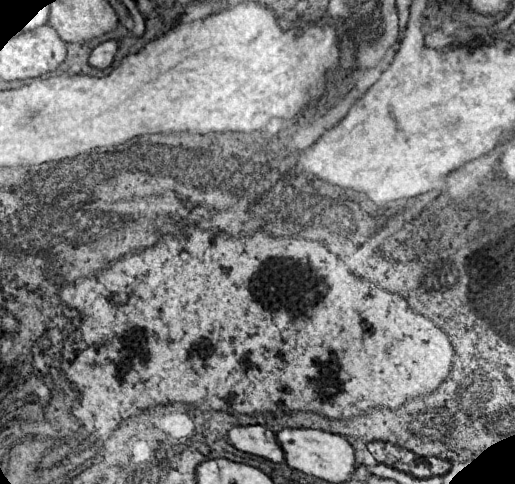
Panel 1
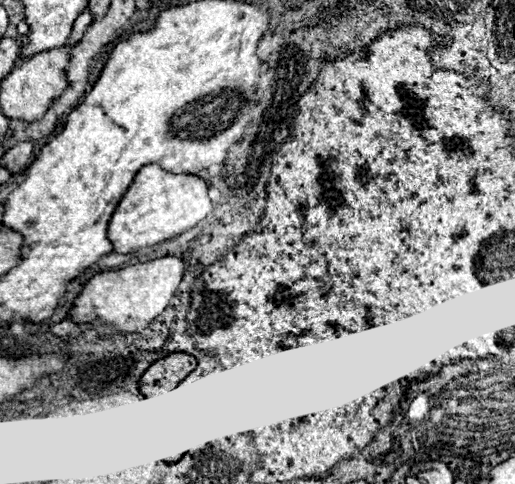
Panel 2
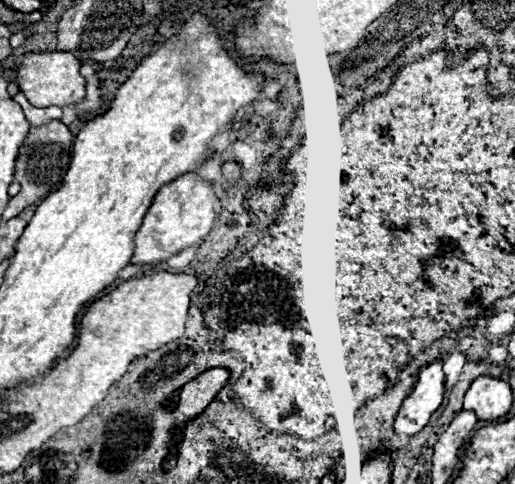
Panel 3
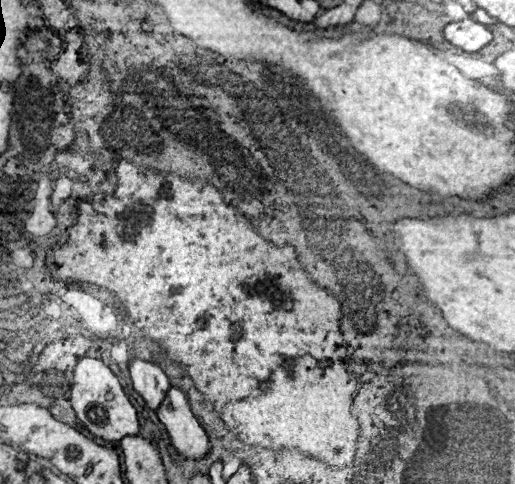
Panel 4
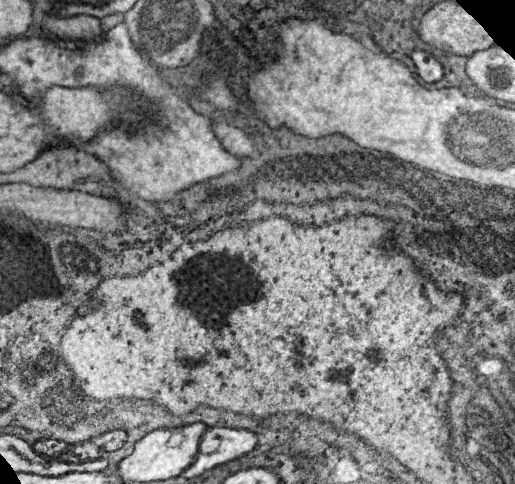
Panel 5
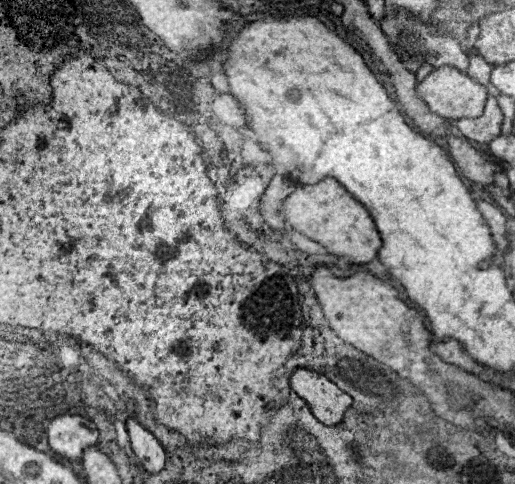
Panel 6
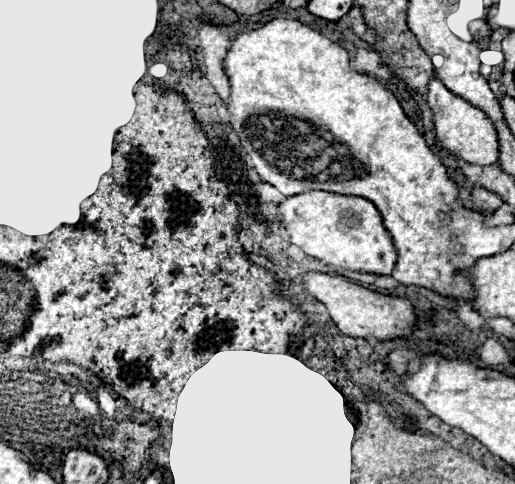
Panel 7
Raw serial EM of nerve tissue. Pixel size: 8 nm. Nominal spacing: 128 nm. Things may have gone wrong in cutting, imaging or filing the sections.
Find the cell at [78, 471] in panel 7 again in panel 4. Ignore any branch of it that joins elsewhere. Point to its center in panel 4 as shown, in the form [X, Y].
[97, 397]

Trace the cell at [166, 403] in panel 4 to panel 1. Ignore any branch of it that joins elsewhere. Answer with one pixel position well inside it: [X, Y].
[323, 454]

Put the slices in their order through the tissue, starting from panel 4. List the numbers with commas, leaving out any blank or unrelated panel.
4, 1, 5, 3, 6, 2, 7

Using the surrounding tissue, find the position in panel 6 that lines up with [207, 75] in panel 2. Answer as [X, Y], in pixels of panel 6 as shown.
[267, 82]

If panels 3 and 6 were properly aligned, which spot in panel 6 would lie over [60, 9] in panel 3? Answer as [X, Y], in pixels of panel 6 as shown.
[451, 16]

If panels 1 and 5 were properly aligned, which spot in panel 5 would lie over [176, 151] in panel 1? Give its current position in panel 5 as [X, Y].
[346, 159]

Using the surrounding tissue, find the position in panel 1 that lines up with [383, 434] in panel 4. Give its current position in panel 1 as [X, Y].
[454, 316]

